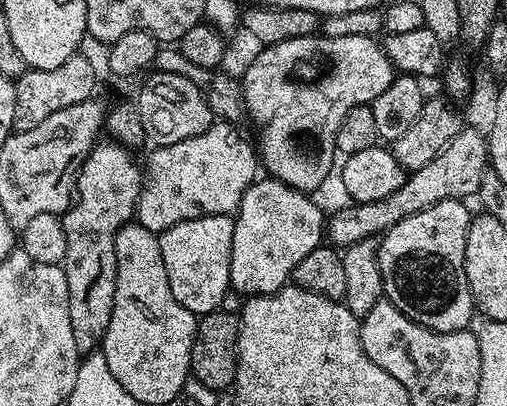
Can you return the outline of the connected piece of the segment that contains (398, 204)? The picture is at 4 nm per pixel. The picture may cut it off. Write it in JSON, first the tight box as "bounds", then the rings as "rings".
{"bounds":[328,127,488,247],"rings":[[[464,127],[428,163],[428,167],[420,167],[415,173],[407,176],[405,183],[400,186],[388,199],[380,199],[367,205],[351,204],[351,209],[342,209],[334,218],[328,221],[328,241],[331,246],[345,247],[363,241],[365,237],[377,238],[386,232],[391,225],[400,219],[412,215],[421,209],[432,207],[441,201],[461,201],[470,199],[477,194],[480,179],[488,171],[488,137],[485,132],[477,133],[470,127]]]}

